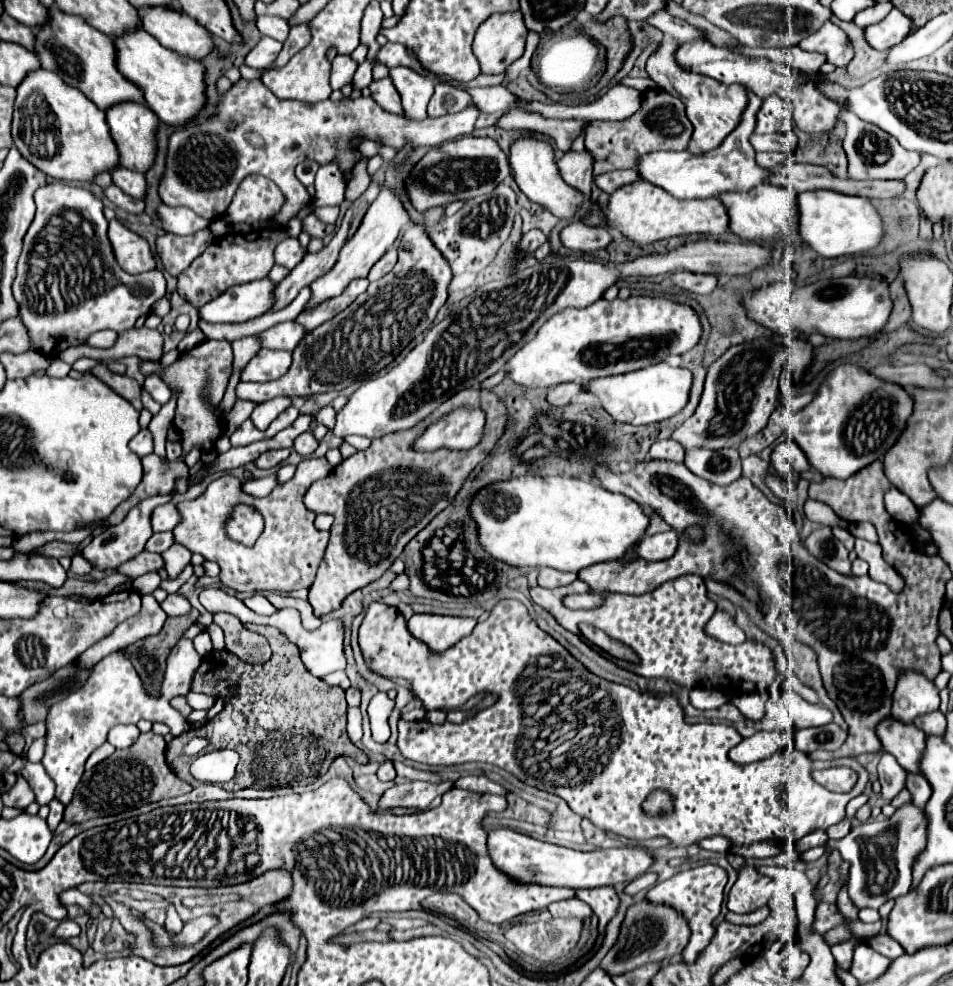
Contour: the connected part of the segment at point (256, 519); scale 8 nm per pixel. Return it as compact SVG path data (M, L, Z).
M240 504L232 508L232 514L228 516L224 528L228 538L252 546L264 528L264 518L254 510L254 506Z

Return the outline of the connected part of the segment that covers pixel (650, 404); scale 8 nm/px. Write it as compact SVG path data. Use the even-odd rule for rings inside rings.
M660 362L654 366L646 366L636 372L606 376L590 380L586 390L600 398L604 410L618 422L626 422L632 426L656 424L676 416L690 400L692 388L692 372L682 366L670 366L668 362Z

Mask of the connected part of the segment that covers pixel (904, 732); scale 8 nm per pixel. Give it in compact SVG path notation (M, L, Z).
M888 718L876 728L878 738L888 754L892 754L898 764L912 774L920 774L920 758L924 756L926 734L914 724L902 724Z

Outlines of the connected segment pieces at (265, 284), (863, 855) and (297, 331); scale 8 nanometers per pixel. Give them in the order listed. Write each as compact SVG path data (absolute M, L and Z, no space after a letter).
M256 280L256 282L248 282L248 284L240 284L240 286L232 286L232 290L226 290L224 294L220 294L220 298L214 298L212 302L206 302L204 306L198 308L198 314L202 320L216 324L216 322L248 322L252 318L262 316L270 306L272 306L272 290L274 290L274 282L270 280Z
M904 804L890 820L864 822L850 830L848 836L832 842L840 850L842 858L850 862L848 894L856 908L878 910L886 900L898 898L910 890L912 862L926 842L926 816L914 804Z
M282 322L282 324L276 324L276 326L256 334L256 338L260 340L262 348L294 350L304 334L306 334L306 330L300 324L296 324L296 322Z

